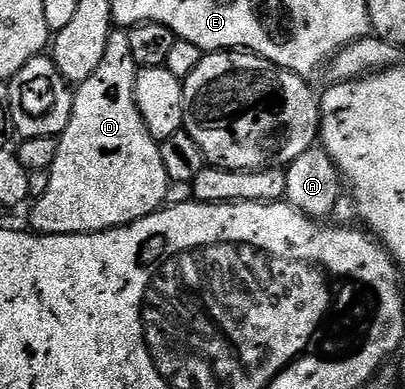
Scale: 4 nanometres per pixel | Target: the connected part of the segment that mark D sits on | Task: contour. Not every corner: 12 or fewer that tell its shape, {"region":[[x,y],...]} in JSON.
{"region":[[129,32],[77,86],[39,235],[119,229],[167,204]]}

